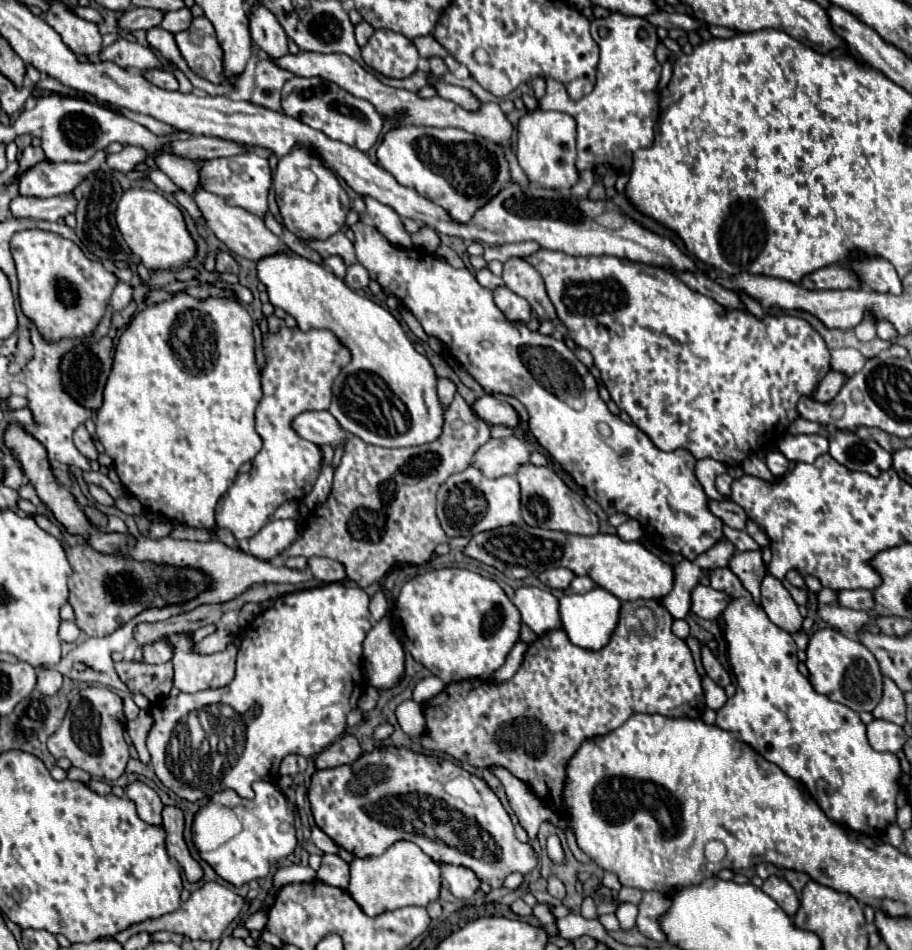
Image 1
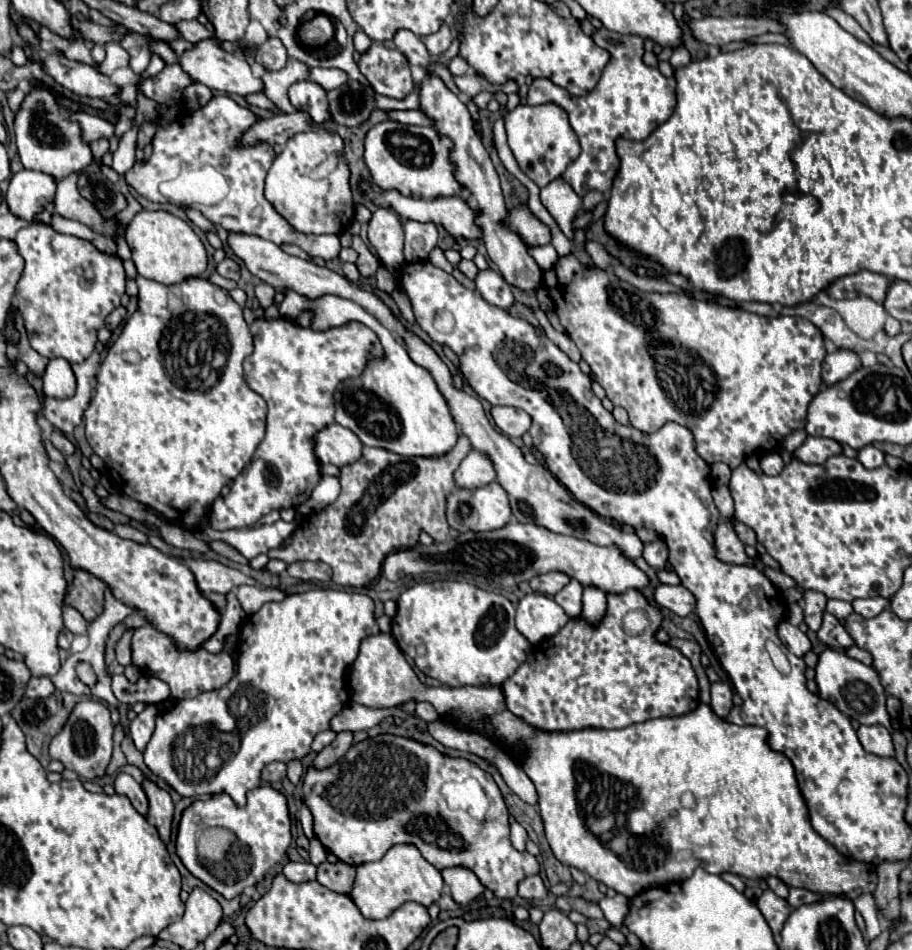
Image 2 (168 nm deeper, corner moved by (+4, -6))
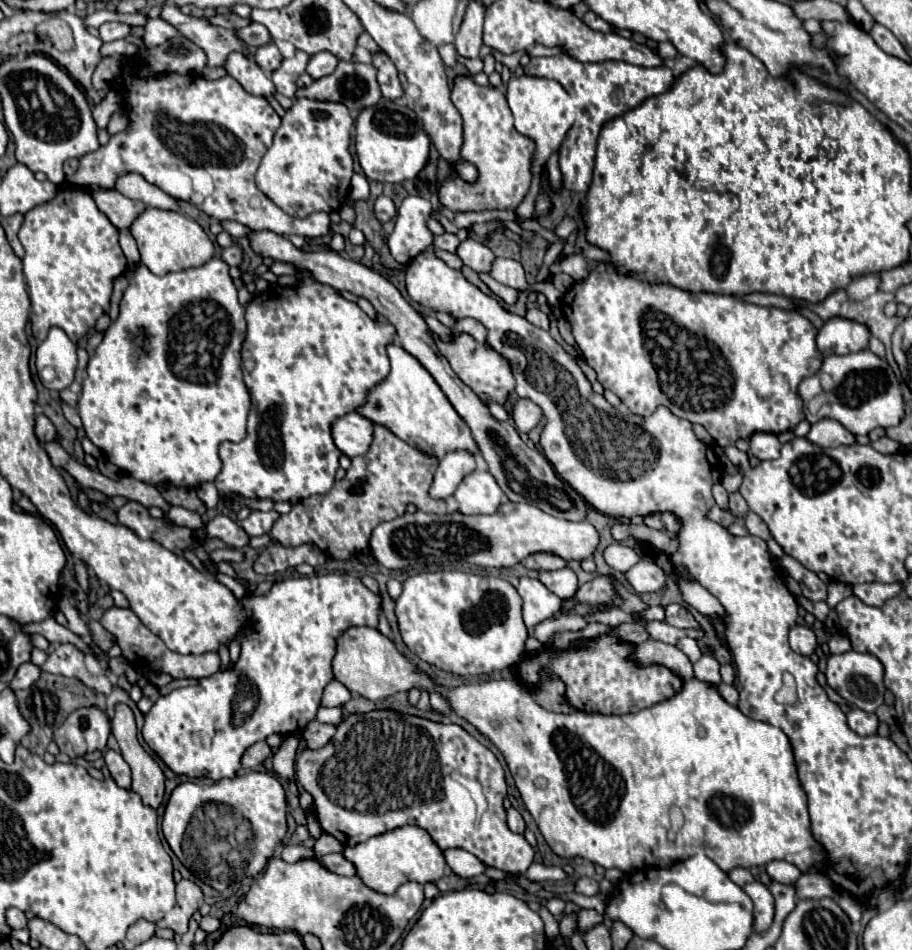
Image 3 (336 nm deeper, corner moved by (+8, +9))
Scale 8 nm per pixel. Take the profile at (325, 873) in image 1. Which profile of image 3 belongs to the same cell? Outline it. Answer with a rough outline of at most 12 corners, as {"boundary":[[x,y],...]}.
{"boundary":[[343,854],[321,856],[321,862],[331,872],[355,876],[353,866]]}

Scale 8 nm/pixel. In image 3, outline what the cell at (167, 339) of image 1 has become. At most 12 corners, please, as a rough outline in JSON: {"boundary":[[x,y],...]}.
{"boundary":[[137,264],[77,406],[123,474],[195,488],[243,440],[229,266]]}

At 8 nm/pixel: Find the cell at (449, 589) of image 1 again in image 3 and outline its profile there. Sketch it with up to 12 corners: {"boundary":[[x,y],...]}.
{"boundary":[[503,578],[403,582],[407,648],[459,676],[525,652],[521,596]]}

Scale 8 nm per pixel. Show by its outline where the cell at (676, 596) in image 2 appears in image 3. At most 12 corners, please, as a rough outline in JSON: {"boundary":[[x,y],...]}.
{"boundary":[[653,560],[625,572],[635,592],[659,592],[665,572]]}

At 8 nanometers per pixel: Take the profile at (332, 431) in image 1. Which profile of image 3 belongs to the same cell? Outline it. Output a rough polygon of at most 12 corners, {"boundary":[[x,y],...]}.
{"boundary":[[351,412],[335,420],[331,434],[349,458],[373,442],[369,418]]}

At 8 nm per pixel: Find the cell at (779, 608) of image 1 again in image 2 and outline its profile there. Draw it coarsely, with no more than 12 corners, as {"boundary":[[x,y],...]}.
{"boundary":[[785,619],[777,625],[777,635],[797,657],[811,649],[807,635]]}

